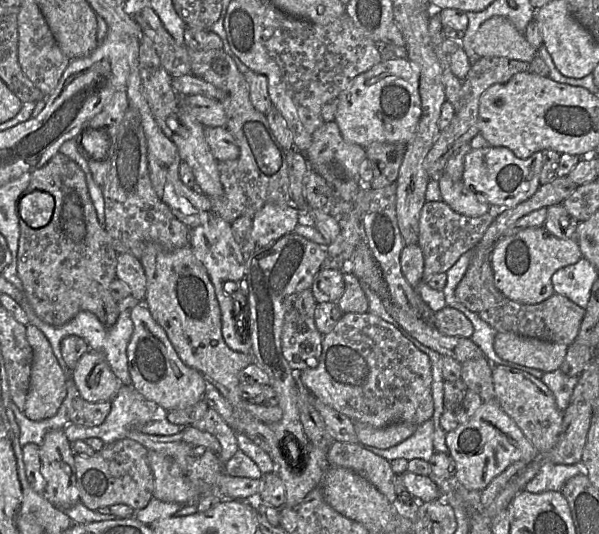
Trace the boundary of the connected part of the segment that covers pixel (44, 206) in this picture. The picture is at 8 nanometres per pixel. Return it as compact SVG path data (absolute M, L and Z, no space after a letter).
M32 191L23 194L18 203L18 212L28 226L39 229L46 226L53 215L54 197L45 191Z

